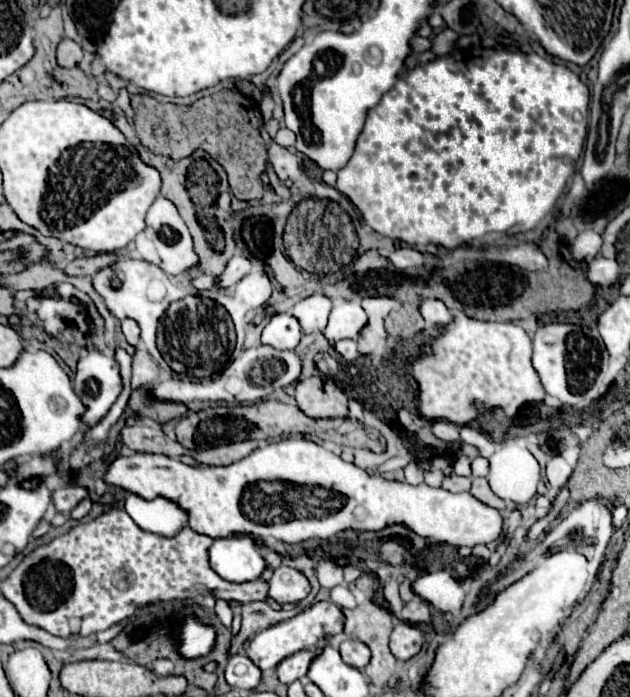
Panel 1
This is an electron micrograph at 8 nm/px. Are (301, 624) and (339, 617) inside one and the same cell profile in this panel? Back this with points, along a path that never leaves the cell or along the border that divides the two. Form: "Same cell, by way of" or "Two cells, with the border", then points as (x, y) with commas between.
Same cell, by way of (318, 616)

